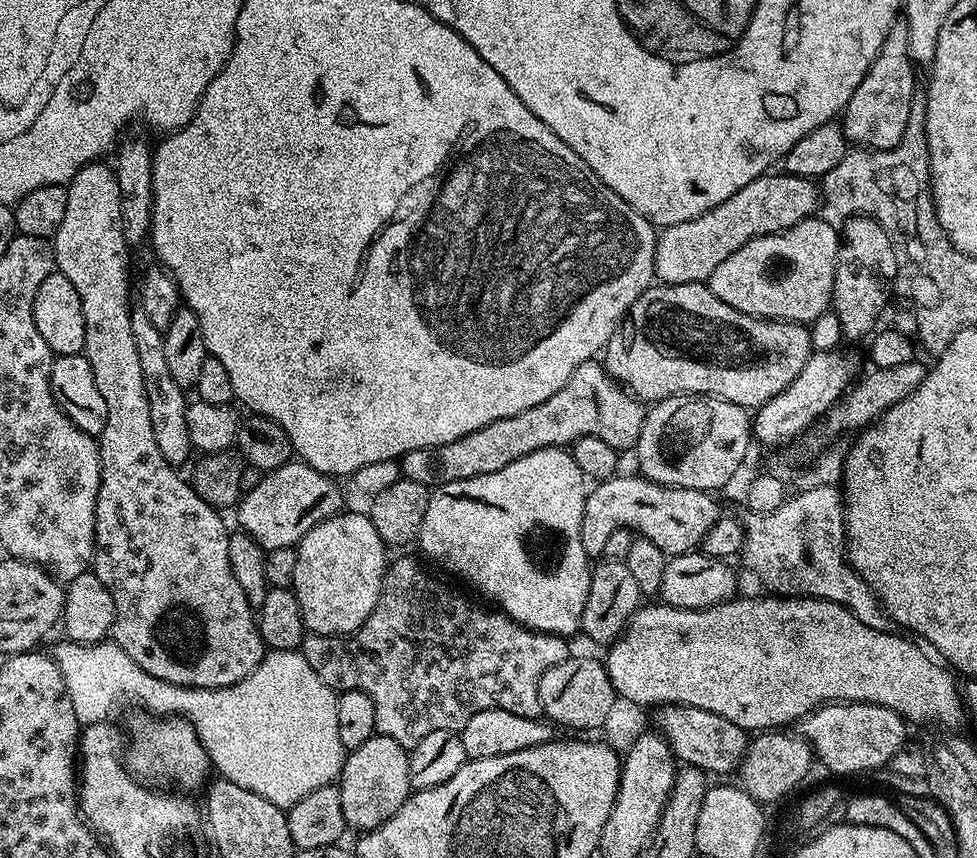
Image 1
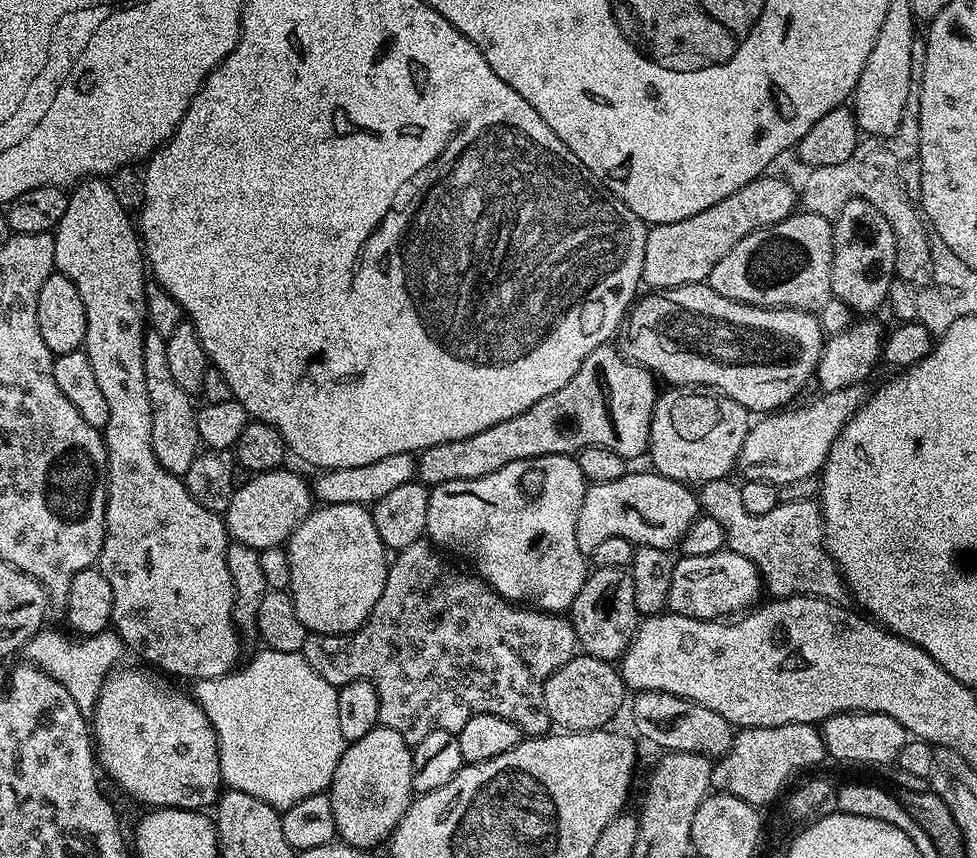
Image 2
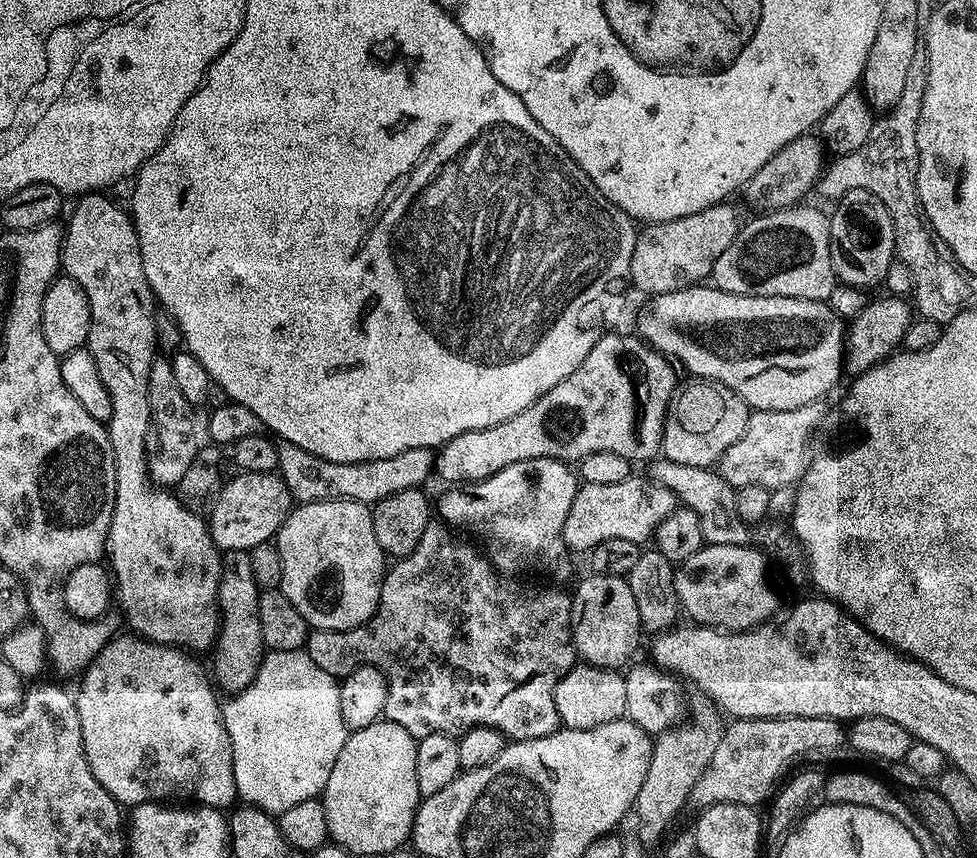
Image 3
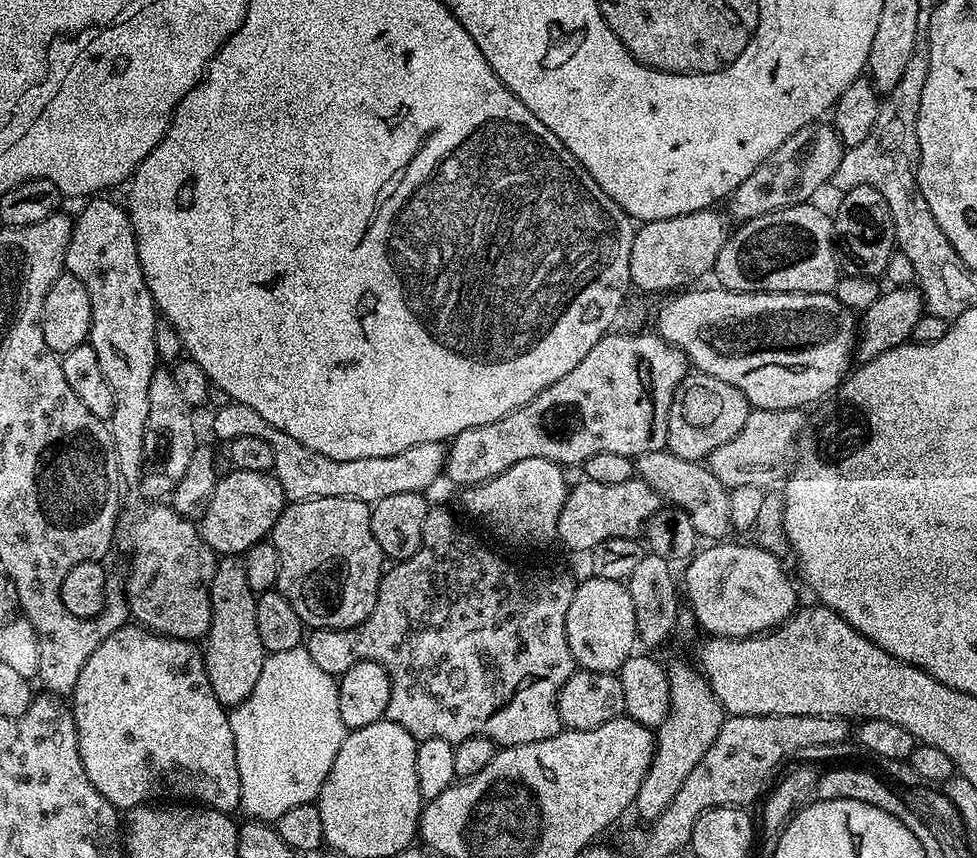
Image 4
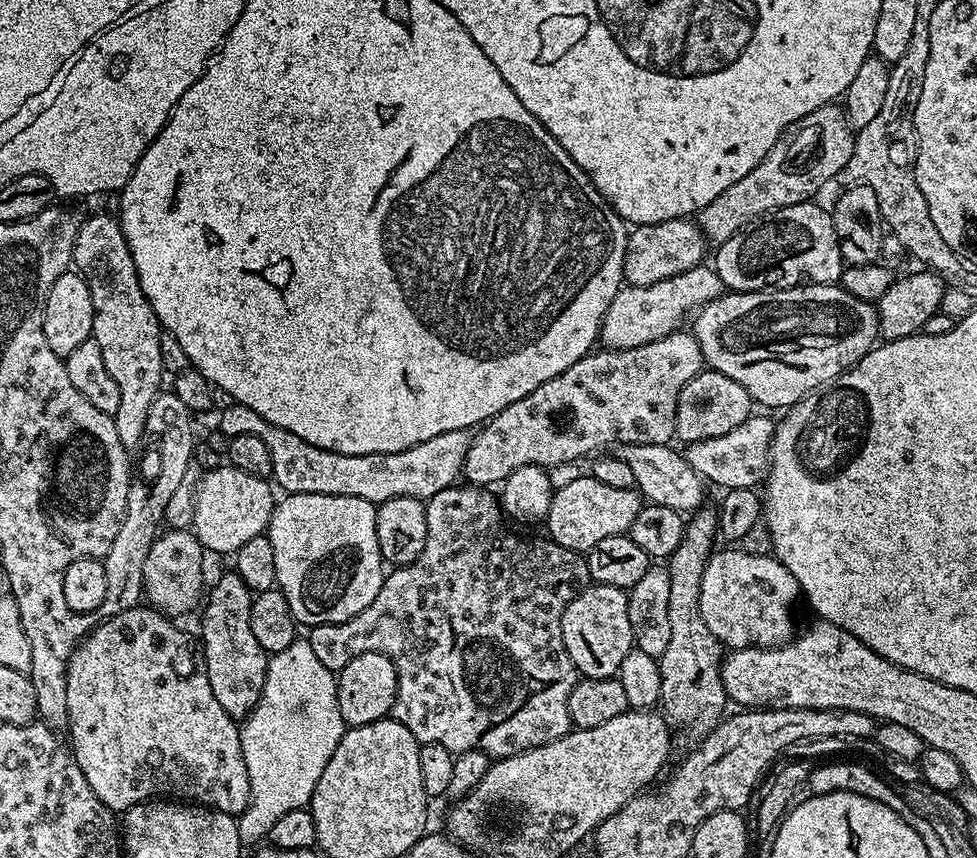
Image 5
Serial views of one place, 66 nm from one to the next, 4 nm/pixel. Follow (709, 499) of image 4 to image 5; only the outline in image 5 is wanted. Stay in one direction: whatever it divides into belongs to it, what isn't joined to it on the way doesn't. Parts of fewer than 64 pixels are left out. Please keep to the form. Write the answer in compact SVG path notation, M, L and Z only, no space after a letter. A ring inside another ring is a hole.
M622 444L614 454L630 466L636 488L647 503L670 506L675 512L691 514L705 503L706 481L674 449L672 444Z

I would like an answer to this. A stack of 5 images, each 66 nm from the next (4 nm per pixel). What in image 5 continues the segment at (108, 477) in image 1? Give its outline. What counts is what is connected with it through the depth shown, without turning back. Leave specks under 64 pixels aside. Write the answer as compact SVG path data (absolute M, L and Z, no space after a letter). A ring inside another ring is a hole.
M115 215L92 216L88 221L85 219L81 223L74 242L71 267L83 280L88 281L90 302L94 302L92 339L96 340L98 347L102 349L102 359L106 361L106 370L110 370L110 378L118 382L118 390L122 394L118 414L114 418L118 438L122 438L124 448L135 450L140 440L142 444L145 439L146 414L150 414L150 406L154 398L162 391L160 383L166 379L166 373L162 366L162 346L160 345L162 329L146 294L142 294L138 282L138 270L134 270L134 258L130 254L130 246L126 246L122 226ZM164 530L157 535L150 546L149 556L144 568L143 595L147 603L156 611L169 618L184 616L201 607L202 597L206 592L204 584L203 548L196 537L188 530Z

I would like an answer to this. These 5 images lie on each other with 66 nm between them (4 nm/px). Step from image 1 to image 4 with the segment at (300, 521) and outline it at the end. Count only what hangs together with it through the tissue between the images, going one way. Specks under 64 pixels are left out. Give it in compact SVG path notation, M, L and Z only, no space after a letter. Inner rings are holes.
M231 470L219 477L213 496L198 520L200 536L220 556L239 556L271 533L286 507L284 488L275 475Z

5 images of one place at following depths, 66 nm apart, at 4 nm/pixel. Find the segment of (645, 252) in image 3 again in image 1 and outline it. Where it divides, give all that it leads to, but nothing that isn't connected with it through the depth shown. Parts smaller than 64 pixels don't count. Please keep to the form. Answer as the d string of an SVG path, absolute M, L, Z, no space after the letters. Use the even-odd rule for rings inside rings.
M765 174L742 186L738 194L730 194L726 202L714 206L712 212L690 222L678 222L669 228L659 229L654 250L655 279L660 284L698 284L707 281L714 270L734 250L746 246L759 236L774 234L798 222L817 215L822 204L822 192L815 179L807 176Z

